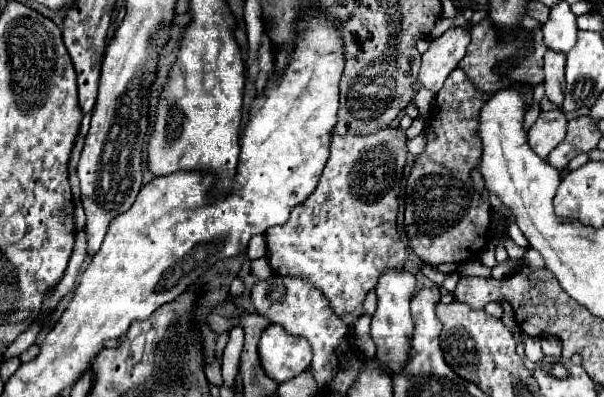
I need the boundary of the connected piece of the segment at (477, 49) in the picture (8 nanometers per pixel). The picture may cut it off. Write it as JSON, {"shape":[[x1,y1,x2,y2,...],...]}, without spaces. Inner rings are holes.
{"shape":[[484,17,478,25,470,29,472,41,468,45,468,51,464,59,460,61,458,67,462,67,470,81,482,89,482,91,498,91,502,87,508,87,512,83,528,83,528,85,538,85,544,81,542,73,542,57,548,51,544,41,542,41,542,27,528,29,528,31,518,31,516,41,508,43,500,39,500,31,494,27,490,17]]}

